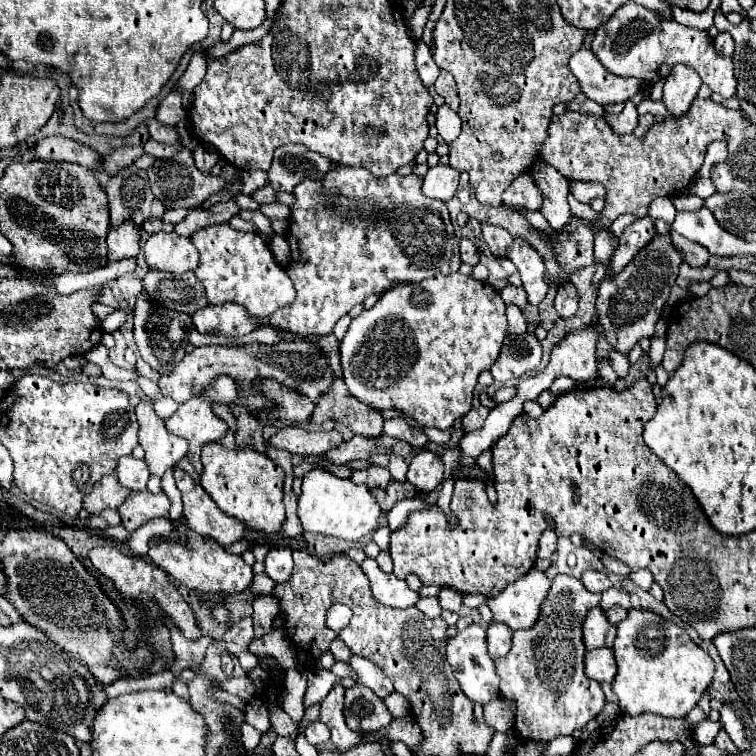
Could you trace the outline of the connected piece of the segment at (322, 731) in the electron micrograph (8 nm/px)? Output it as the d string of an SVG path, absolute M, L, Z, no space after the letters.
M315 720L305 728L305 738L309 744L315 744L315 746L321 742L327 742L329 740L329 728L323 722Z

